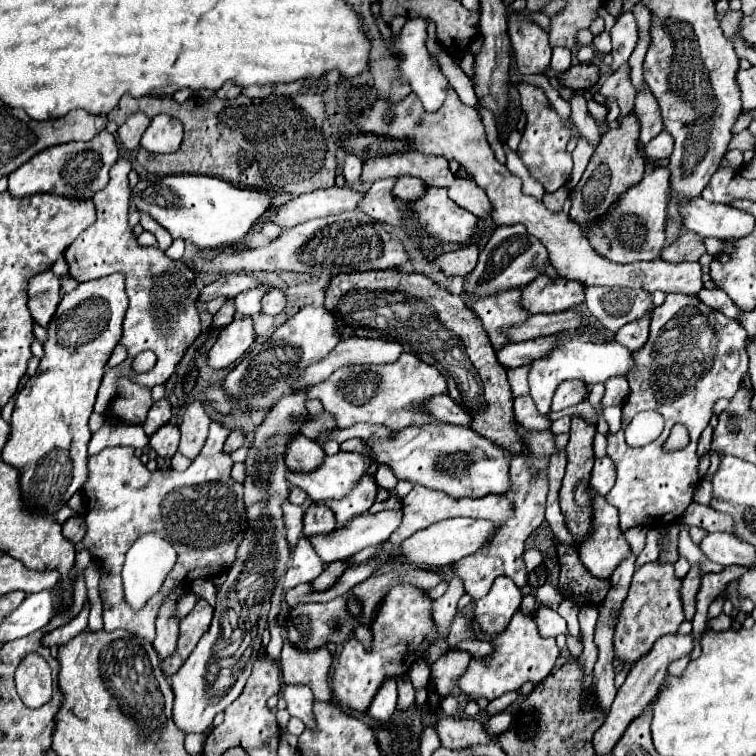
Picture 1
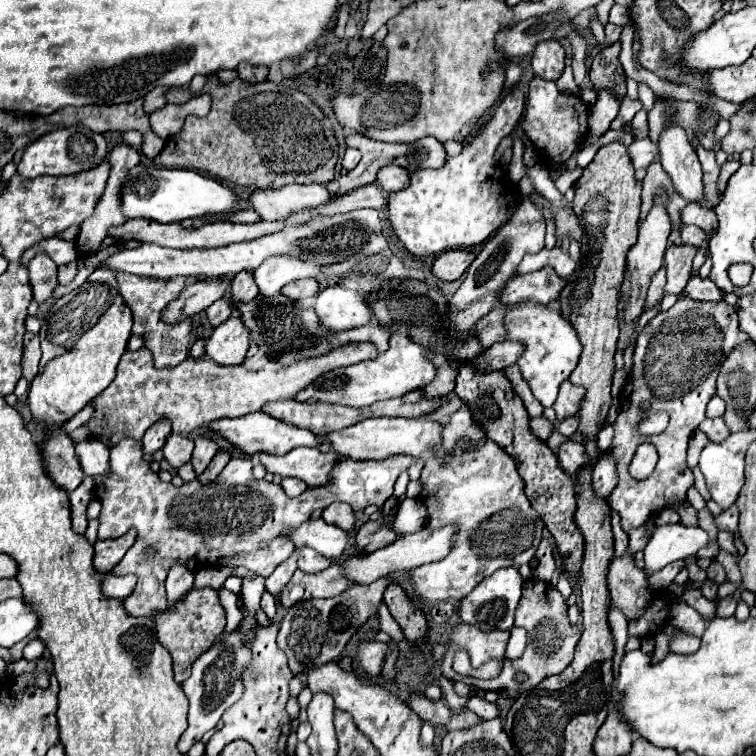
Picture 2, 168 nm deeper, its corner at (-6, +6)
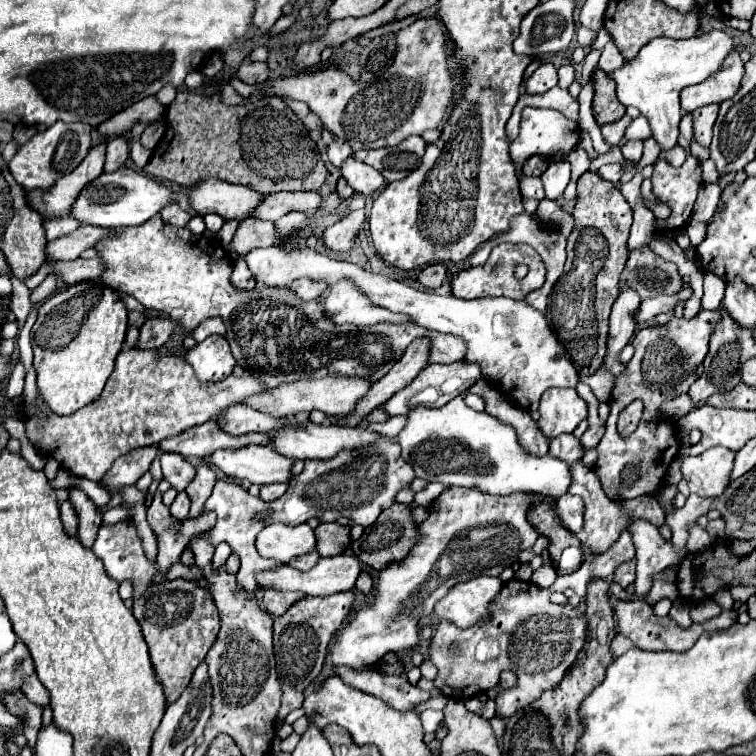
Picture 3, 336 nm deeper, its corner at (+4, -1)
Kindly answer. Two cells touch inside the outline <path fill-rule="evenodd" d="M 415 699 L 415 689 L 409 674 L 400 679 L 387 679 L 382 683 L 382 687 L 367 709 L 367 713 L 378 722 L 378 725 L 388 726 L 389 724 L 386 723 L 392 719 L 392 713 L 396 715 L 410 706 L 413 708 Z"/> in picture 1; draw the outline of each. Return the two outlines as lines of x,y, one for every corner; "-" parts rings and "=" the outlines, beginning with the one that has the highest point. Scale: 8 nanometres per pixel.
409,674
396,679
396,686
398,692
398,699
396,700
396,709
398,713
407,710
410,706
413,708
415,705
415,689
413,688
=
394,678
387,679
382,683
378,694
374,697
370,707
367,709
368,715
380,726
388,726
388,721
392,719
392,713
396,715
396,700
398,699
397,680

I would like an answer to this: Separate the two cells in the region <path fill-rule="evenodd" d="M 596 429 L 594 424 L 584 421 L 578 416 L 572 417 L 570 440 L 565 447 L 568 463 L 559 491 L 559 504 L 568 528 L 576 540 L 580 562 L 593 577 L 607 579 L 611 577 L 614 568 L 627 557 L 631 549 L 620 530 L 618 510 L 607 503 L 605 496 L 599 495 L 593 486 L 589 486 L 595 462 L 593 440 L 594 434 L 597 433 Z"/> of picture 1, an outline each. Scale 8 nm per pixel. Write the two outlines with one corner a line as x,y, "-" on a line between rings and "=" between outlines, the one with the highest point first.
578,416
572,417
570,440
565,447
568,463
561,489
559,491
559,504
561,512
565,516
568,528
576,543
579,544
583,537
591,531
591,502
588,498
589,479
594,466
595,458
593,455
594,434
597,433
596,426
588,423
=
589,486
587,492
591,502
591,531
577,544
578,555
584,568
593,577
607,579
611,577
614,568
627,557
631,549
624,538
622,530
620,530
618,510
613,505
610,505
610,503
607,503
605,496
599,495
598,491
593,489
593,486

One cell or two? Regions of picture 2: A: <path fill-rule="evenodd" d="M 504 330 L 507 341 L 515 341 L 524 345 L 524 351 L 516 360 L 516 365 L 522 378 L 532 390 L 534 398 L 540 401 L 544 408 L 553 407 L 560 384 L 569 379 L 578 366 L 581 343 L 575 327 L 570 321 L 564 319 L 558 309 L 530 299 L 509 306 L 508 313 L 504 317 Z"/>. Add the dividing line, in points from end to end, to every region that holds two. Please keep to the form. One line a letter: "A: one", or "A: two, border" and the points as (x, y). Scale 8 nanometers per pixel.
A: one

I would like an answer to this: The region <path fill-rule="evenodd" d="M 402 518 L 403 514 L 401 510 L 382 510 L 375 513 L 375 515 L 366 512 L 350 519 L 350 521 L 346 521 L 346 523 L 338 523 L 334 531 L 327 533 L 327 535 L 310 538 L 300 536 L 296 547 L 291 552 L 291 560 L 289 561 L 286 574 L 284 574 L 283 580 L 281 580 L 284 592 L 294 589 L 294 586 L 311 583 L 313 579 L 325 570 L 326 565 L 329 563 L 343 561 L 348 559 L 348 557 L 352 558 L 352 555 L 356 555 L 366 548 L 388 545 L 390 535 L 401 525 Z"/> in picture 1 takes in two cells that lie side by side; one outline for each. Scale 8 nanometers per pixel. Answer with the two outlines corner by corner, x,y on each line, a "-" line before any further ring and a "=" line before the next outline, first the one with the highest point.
386,510
372,514
366,512
358,517
350,519
343,524
337,524
332,533
327,535
320,535
317,537
310,537
311,548
318,554
318,557
322,559
325,565
333,562
343,561
352,558
352,555
356,555
366,548
374,548
379,545
388,545
390,535
398,529
398,526
402,523
403,514
401,510
=
300,536
296,547
291,552
291,560
289,561
286,574
284,574
283,580
281,580
284,592
294,589
294,586
311,583
325,568
325,563
311,548
308,538

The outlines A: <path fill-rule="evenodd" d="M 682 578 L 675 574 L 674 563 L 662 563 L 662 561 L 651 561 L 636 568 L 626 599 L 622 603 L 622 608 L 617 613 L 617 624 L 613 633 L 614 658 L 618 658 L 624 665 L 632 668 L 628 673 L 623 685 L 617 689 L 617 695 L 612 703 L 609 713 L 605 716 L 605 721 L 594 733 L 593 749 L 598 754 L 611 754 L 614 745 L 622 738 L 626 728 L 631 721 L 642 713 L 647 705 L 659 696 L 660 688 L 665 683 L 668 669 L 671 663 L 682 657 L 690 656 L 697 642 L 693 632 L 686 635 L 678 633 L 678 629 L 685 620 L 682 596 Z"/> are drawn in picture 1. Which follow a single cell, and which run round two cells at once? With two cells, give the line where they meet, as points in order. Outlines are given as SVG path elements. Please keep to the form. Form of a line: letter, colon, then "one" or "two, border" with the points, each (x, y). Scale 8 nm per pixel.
A: two, border (676, 632), (662, 636), (631, 667)

